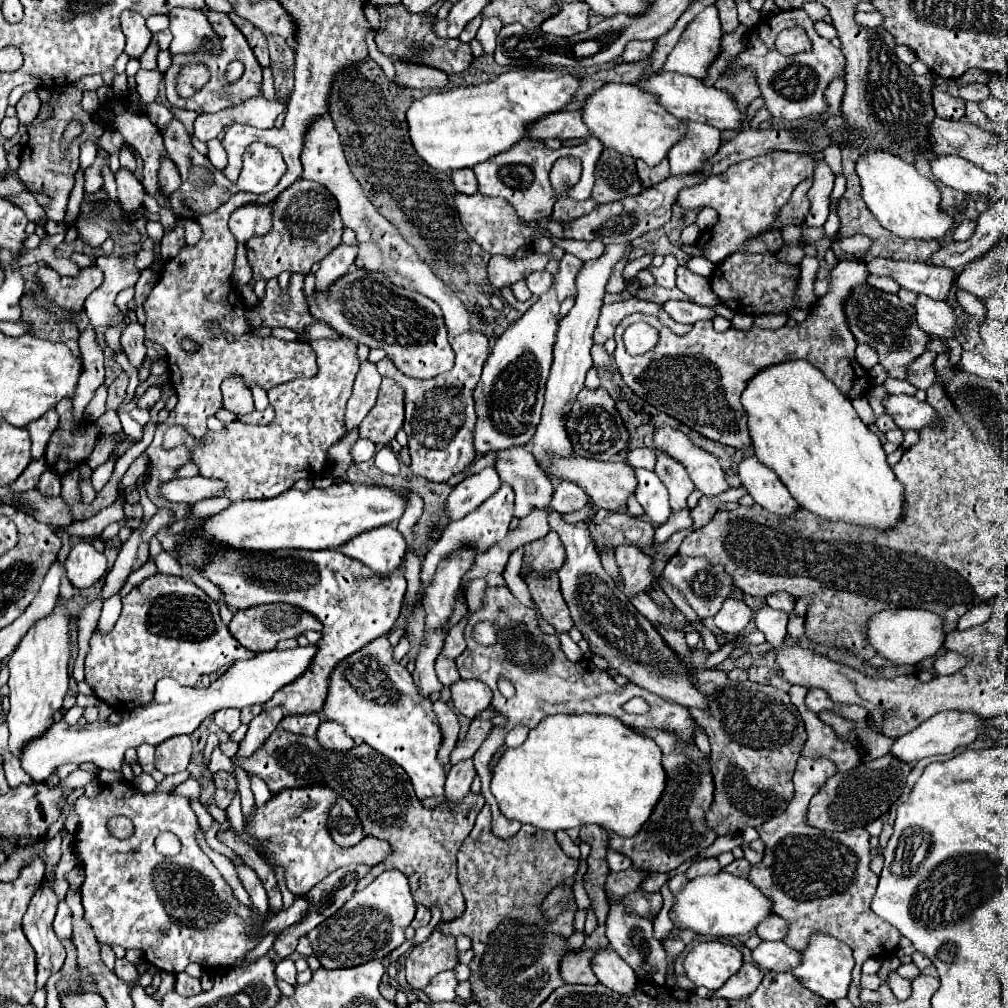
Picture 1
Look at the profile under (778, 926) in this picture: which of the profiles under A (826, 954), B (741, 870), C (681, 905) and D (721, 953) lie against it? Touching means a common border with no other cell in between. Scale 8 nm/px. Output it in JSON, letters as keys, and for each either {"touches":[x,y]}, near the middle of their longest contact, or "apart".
{"A":"apart","B":"apart","C":{"touches":[764,919]},"D":"apart"}

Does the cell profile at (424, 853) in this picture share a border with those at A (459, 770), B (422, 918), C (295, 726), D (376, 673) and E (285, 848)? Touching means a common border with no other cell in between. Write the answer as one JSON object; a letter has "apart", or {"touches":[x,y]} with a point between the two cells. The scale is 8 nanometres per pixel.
{"A":{"touches":[457,802]},"B":{"touches":[424,905]},"C":{"touches":[295,733]},"D":{"touches":[398,764]},"E":{"touches":[309,786]}}

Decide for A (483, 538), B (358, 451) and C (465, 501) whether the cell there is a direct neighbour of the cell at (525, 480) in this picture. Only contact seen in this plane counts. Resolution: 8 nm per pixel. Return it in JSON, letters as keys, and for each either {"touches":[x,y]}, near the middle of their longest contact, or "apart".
{"A":{"touches":[514,496]},"B":"apart","C":{"touches":[498,474]}}

